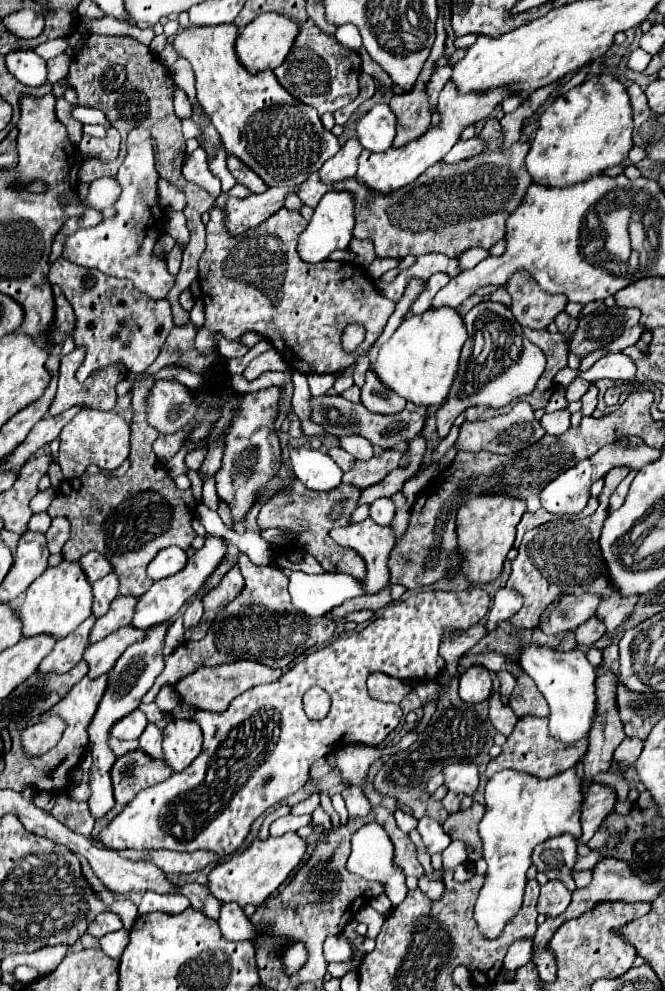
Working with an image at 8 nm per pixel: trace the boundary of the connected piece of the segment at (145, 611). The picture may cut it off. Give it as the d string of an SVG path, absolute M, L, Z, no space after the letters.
M208 536L206 538L206 544L200 550L196 550L196 554L188 560L186 568L180 574L174 574L172 578L154 582L152 588L146 594L140 596L140 602L136 606L136 614L132 618L132 626L136 626L136 628L150 628L156 622L160 624L160 622L166 622L168 618L176 616L182 610L184 602L188 602L190 598L194 598L196 592L206 584L206 580L212 576L212 572L224 560L226 550L228 550L226 548L226 542L220 536Z

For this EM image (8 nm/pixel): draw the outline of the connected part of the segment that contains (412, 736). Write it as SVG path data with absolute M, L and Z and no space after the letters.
M409 732L403 739L392 747L372 748L366 744L352 744L352 746L344 746L340 752L336 752L334 756L334 766L340 770L340 776L346 784L350 786L358 786L364 788L366 778L368 778L368 768L374 760L378 760L380 756L396 754L402 750L409 748L422 734L417 732Z

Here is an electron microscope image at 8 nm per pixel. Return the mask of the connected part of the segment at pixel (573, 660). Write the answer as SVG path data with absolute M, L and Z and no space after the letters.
M520 642L522 650L518 660L524 672L536 682L536 688L542 692L550 706L550 736L562 744L574 744L578 740L586 740L594 726L596 718L596 686L594 686L594 666L588 662L580 648L570 652L556 652L538 644Z

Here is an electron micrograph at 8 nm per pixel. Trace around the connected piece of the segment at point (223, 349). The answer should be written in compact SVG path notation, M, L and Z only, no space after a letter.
M215 334L216 342L218 342L218 350L220 350L220 354L224 356L224 358L240 358L240 356L244 356L246 352L248 352L248 348L246 346L242 346L240 342L232 342L232 340L224 340L224 336L221 334Z

